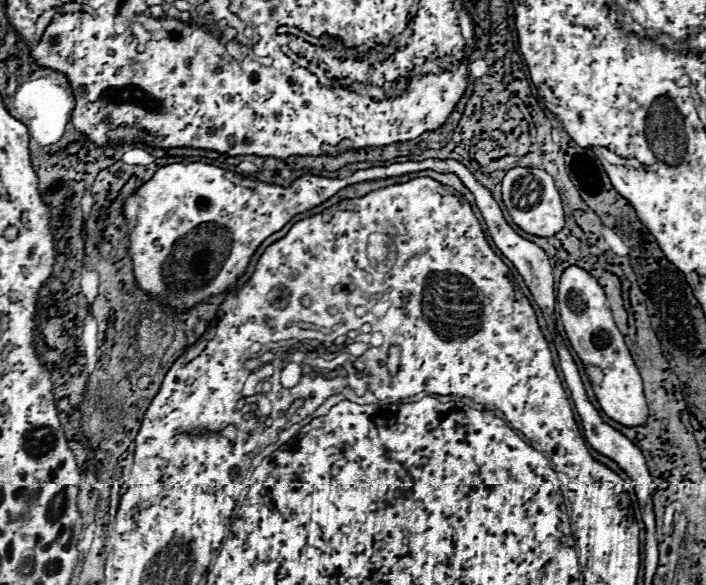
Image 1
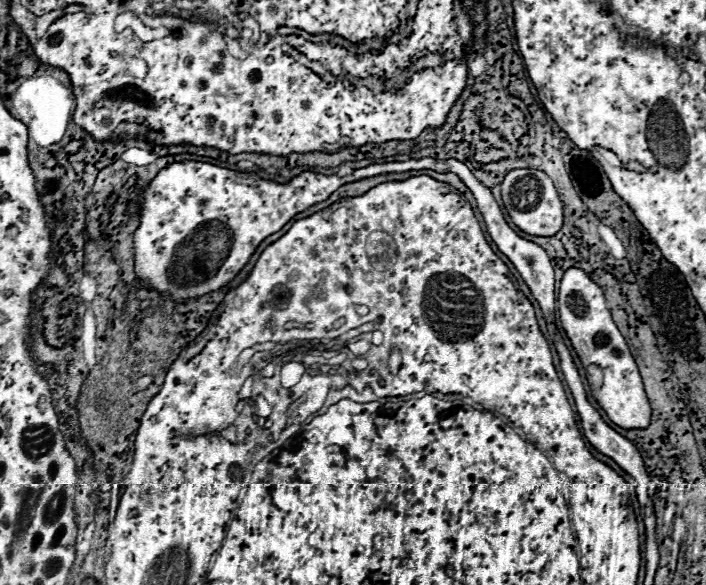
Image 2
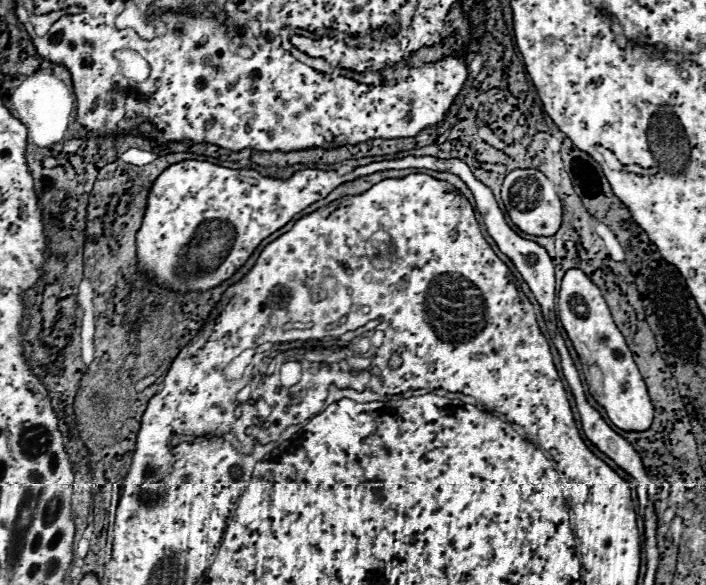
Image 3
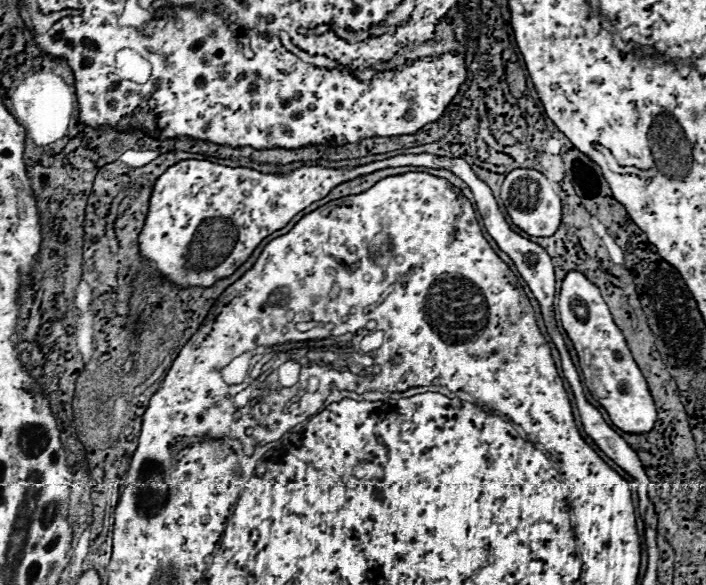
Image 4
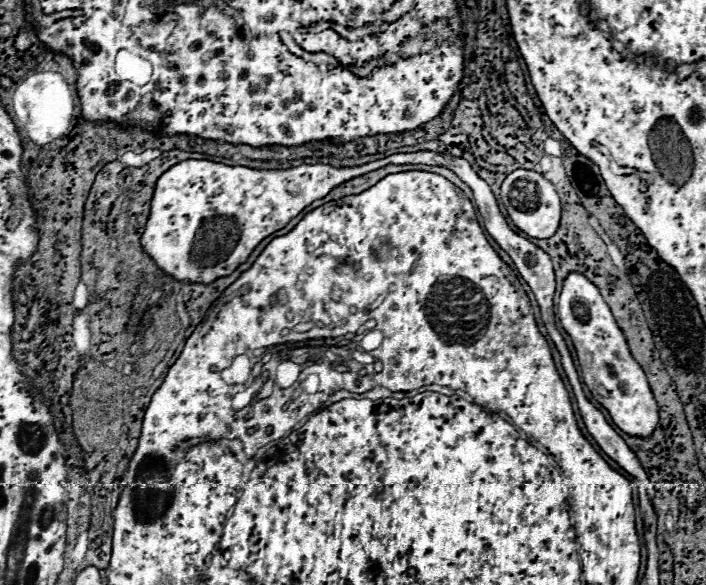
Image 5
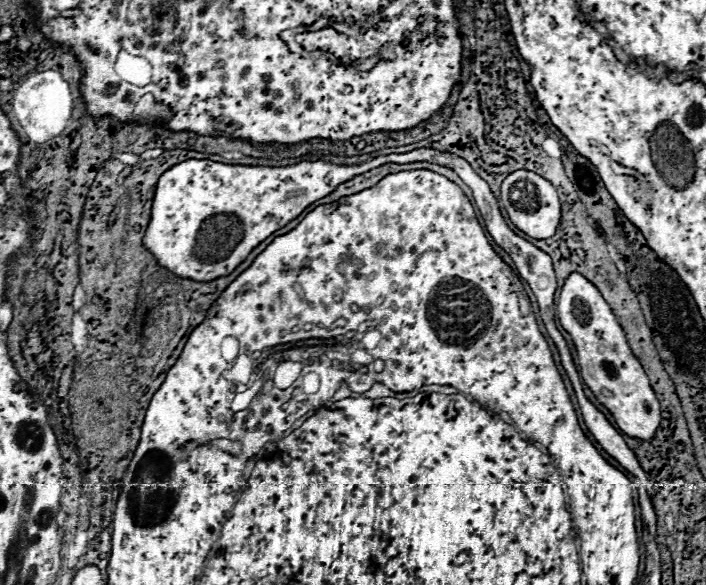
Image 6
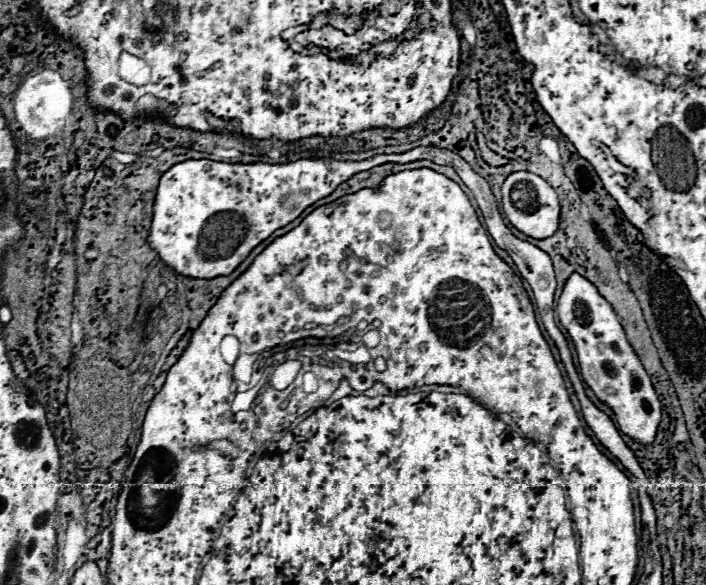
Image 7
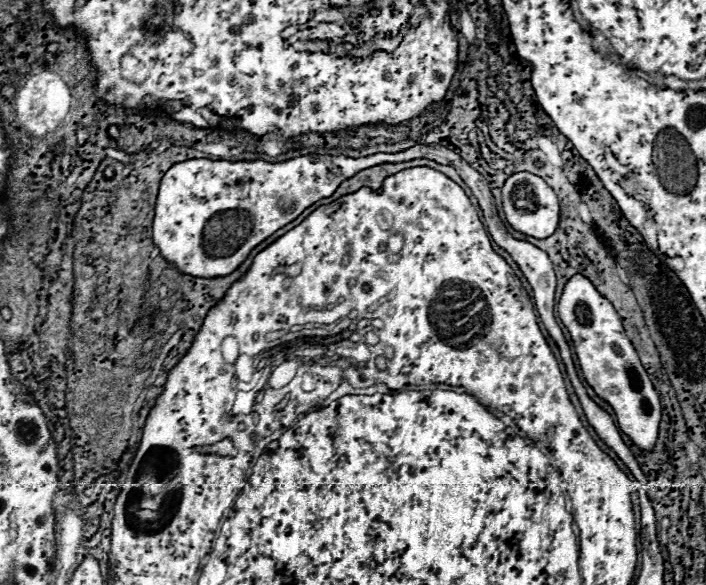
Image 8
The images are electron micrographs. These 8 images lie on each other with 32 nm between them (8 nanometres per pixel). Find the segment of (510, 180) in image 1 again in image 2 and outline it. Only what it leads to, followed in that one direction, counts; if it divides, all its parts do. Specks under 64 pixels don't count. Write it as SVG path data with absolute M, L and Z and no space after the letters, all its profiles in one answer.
M532 168L510 170L502 182L502 202L512 218L512 222L526 234L532 236L554 236L562 228L562 202L552 180Z

